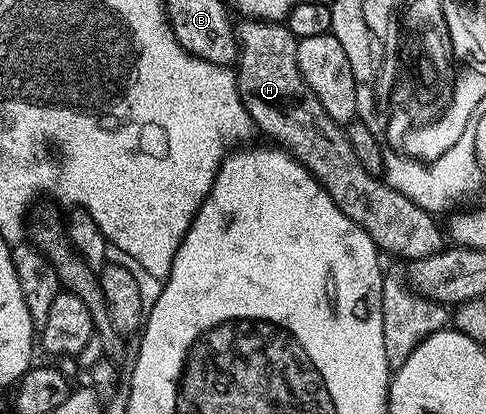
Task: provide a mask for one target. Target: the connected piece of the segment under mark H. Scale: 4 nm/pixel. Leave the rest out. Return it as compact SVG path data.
M246 19L243 25L237 26L236 32L238 34L238 47L240 56L236 62L236 76L238 78L238 97L244 103L246 114L249 115L251 121L254 122L257 132L260 134L267 133L271 137L269 140L275 146L281 147L286 152L292 154L295 159L301 163L309 171L316 180L318 180L324 187L324 191L328 191L328 195L332 195L332 199L336 203L336 207L340 207L344 211L344 215L348 215L348 219L352 219L352 223L356 223L360 227L364 227L364 231L368 231L368 235L375 243L378 244L379 250L383 254L391 253L394 257L406 257L405 259L413 259L415 257L427 257L433 253L440 253L444 248L443 230L438 230L435 214L429 213L424 207L416 207L416 203L412 203L412 199L408 199L408 195L400 195L400 191L396 191L390 185L387 185L382 177L373 177L368 175L368 171L364 171L364 167L360 167L360 159L356 159L356 151L352 151L352 143L348 143L346 138L346 130L341 124L334 122L328 115L328 112L321 105L320 99L316 99L316 95L312 91L312 87L308 87L308 83L304 83L304 79L300 75L300 67L296 63L296 51L298 50L298 38L292 35L292 31L287 29L285 24L276 22L274 19Z

